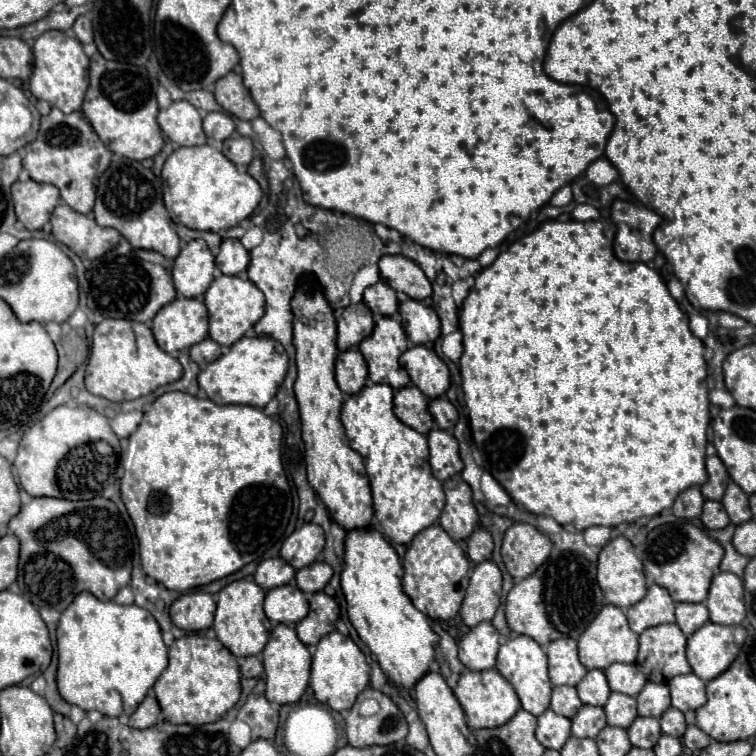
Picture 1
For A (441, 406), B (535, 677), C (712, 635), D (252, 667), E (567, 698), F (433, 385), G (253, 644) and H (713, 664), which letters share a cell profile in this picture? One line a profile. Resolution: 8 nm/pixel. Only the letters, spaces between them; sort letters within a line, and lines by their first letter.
A
B
C H
D
E
F
G

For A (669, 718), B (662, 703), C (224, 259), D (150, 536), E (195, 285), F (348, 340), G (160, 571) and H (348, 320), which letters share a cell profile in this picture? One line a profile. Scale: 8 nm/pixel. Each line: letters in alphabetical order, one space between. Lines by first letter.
A
B
C
D G
E
F H

